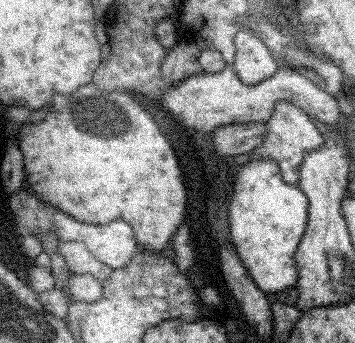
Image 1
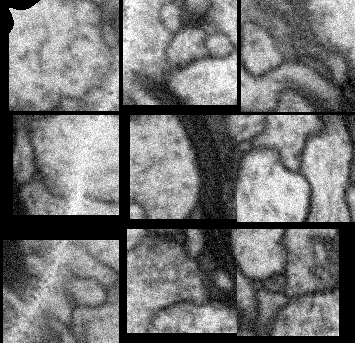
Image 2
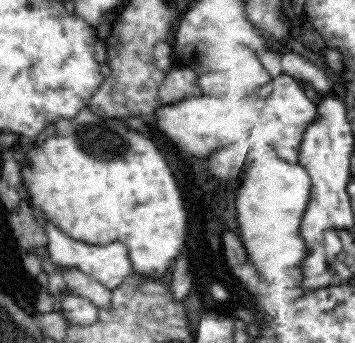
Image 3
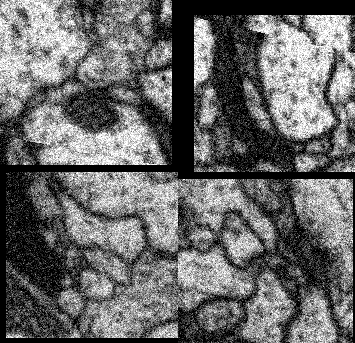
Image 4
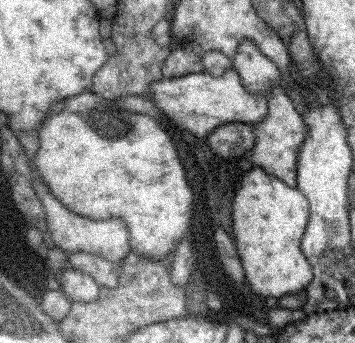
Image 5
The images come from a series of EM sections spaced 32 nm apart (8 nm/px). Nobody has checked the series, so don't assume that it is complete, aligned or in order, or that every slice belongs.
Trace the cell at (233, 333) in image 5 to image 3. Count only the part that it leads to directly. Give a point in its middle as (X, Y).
(243, 342)

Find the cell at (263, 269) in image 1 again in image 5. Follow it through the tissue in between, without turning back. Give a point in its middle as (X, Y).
(269, 218)

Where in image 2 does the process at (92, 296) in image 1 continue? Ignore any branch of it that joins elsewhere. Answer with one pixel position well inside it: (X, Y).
(85, 292)

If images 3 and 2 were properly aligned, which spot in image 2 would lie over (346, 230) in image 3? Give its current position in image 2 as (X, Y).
(330, 238)

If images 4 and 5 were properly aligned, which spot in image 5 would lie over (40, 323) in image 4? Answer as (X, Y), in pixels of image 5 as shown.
(25, 326)

